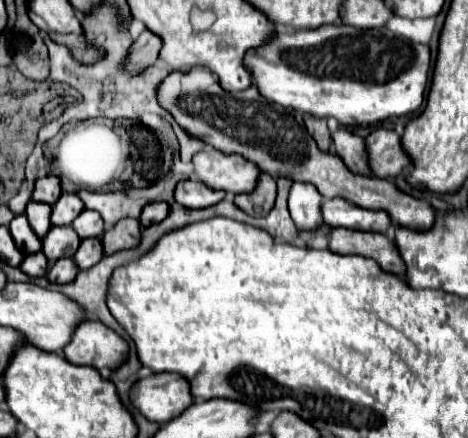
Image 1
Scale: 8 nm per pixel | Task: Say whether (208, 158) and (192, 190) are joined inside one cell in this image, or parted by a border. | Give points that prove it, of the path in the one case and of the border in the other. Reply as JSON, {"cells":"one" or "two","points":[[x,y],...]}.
{"cells":"two","points":[[192,177],[211,189],[226,191],[229,196]]}

